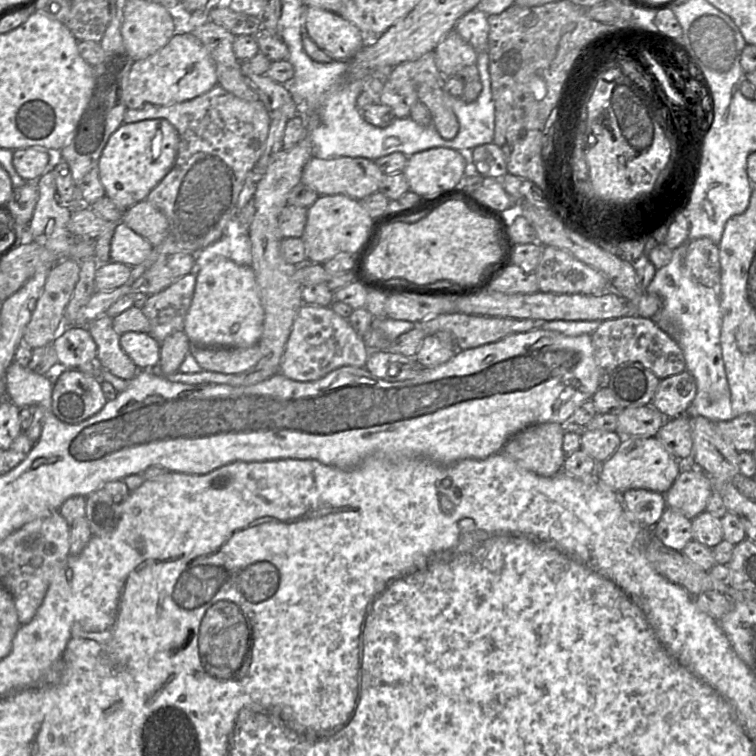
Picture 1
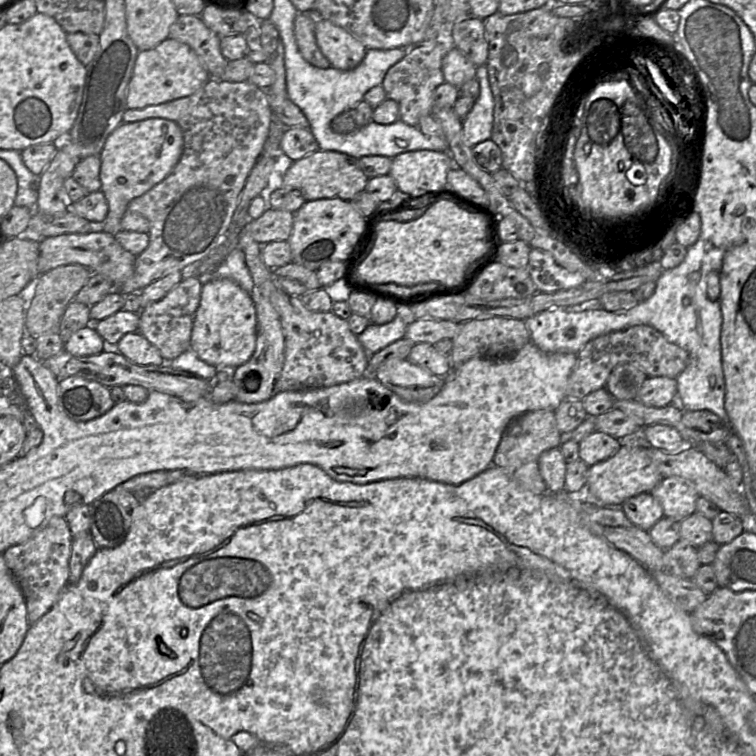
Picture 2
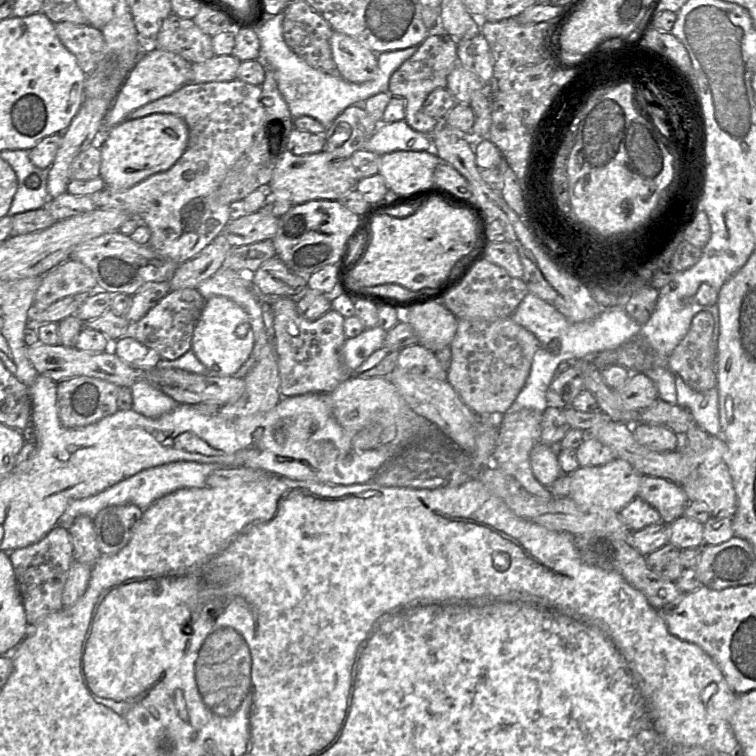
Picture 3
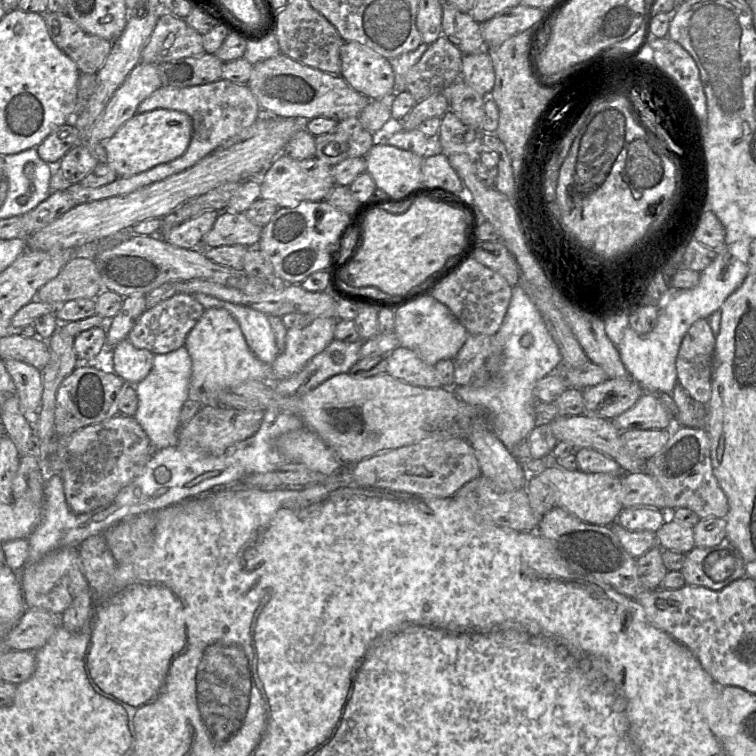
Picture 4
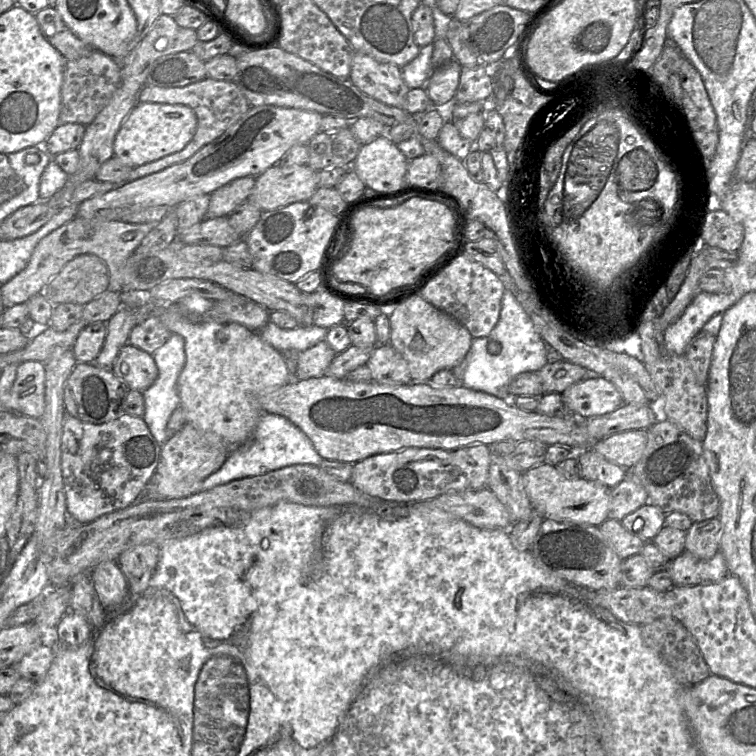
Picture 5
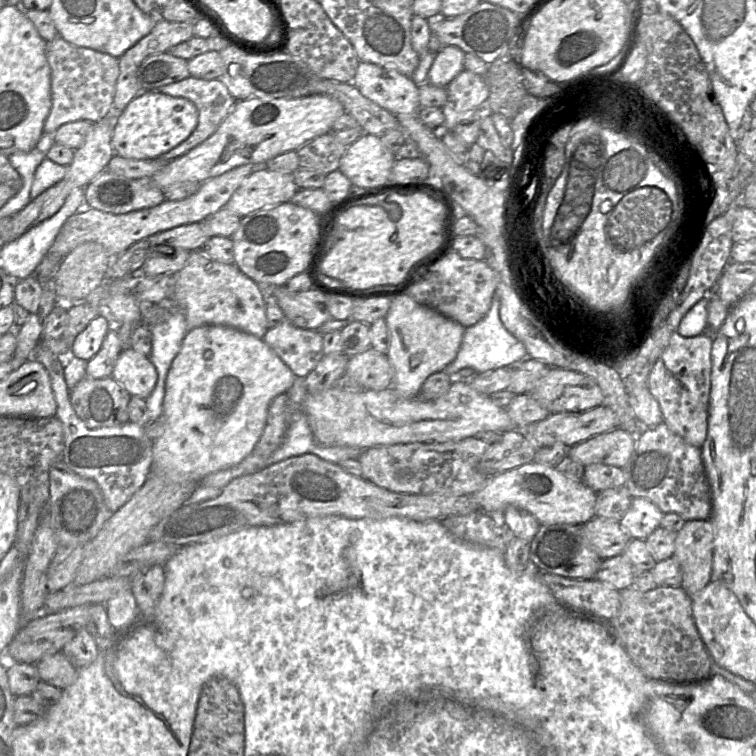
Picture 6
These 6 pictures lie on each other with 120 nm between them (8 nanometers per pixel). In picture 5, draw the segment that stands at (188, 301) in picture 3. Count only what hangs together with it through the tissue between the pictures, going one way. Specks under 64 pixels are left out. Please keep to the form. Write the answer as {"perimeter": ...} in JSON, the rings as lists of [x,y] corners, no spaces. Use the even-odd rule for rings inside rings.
{"perimeter":[[[152,315],[143,322],[134,325],[128,343],[151,354],[171,336],[171,332],[164,326],[157,315]]]}

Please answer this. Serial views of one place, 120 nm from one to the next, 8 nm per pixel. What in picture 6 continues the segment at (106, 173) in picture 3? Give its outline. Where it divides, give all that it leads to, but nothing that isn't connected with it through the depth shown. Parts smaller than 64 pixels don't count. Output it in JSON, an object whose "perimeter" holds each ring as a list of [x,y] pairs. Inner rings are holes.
{"perimeter":[[[141,91],[116,117],[112,133],[115,155],[131,159],[154,159],[185,141],[198,124],[195,104],[183,97],[173,97],[159,91]]]}

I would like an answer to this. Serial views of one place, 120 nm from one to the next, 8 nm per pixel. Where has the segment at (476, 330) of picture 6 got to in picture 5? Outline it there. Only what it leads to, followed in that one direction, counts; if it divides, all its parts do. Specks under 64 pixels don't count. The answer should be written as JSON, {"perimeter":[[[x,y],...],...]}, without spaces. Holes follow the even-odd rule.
{"perimeter":[[[505,290],[498,323],[488,336],[472,340],[470,350],[465,357],[464,376],[460,384],[471,390],[485,392],[503,400],[510,400],[511,396],[508,392],[510,382],[521,373],[538,372],[552,358],[560,357],[553,354],[544,343],[536,332],[530,317],[512,292]],[[490,341],[497,341],[501,344],[500,354],[491,355],[487,351]]]}

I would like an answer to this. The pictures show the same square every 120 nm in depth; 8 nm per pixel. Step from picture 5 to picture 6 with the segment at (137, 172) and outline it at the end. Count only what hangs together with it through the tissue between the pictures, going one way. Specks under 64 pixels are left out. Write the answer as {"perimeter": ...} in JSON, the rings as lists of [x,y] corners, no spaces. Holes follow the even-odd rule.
{"perimeter":[[[189,76],[182,81],[161,86],[157,89],[153,89],[153,91],[159,91],[173,97],[186,98],[195,104],[199,114],[198,124],[193,133],[177,147],[159,156],[161,161],[171,161],[175,158],[178,158],[203,143],[215,133],[219,125],[226,118],[237,102],[236,99],[230,94],[225,84],[219,79],[205,80],[202,78]]]}

